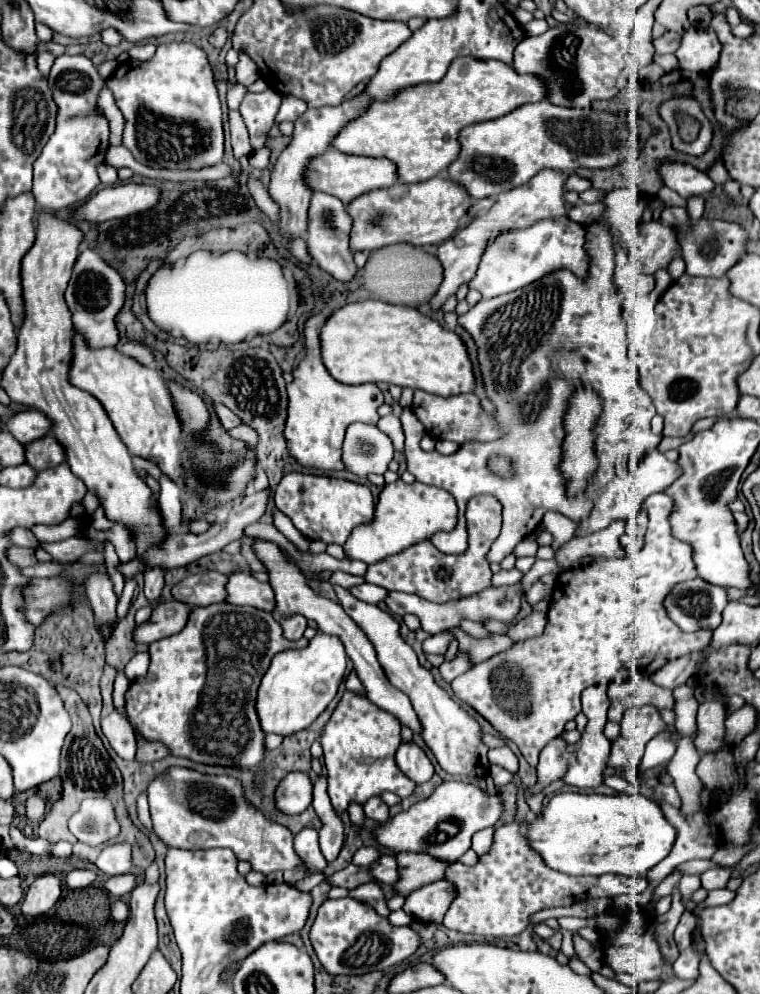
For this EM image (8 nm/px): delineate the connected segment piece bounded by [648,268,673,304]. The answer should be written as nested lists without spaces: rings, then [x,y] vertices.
[[[667,268],[658,270],[654,274],[656,284],[655,288],[650,292],[649,299],[656,304],[663,295],[663,293],[667,290],[669,286],[671,286],[671,283],[673,282],[671,276],[669,273],[667,273]]]

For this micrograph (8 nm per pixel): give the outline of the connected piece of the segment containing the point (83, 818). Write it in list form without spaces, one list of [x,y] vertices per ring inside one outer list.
[[[107,798],[83,800],[79,812],[69,818],[69,830],[77,840],[89,846],[99,846],[113,840],[119,834],[113,804],[107,802]]]

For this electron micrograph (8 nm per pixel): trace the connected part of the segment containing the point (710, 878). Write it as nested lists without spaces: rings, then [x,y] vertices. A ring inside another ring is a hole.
[[[707,870],[699,878],[705,890],[715,890],[715,888],[725,888],[727,880],[731,878],[731,872],[729,870]]]

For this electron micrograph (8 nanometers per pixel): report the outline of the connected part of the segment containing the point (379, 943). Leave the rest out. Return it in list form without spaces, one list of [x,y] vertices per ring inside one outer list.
[[[351,896],[341,900],[327,900],[315,918],[311,928],[311,944],[323,968],[329,974],[367,974],[375,970],[387,970],[413,956],[421,944],[419,934],[405,926],[393,926],[387,918],[379,916],[371,904],[355,900]]]

